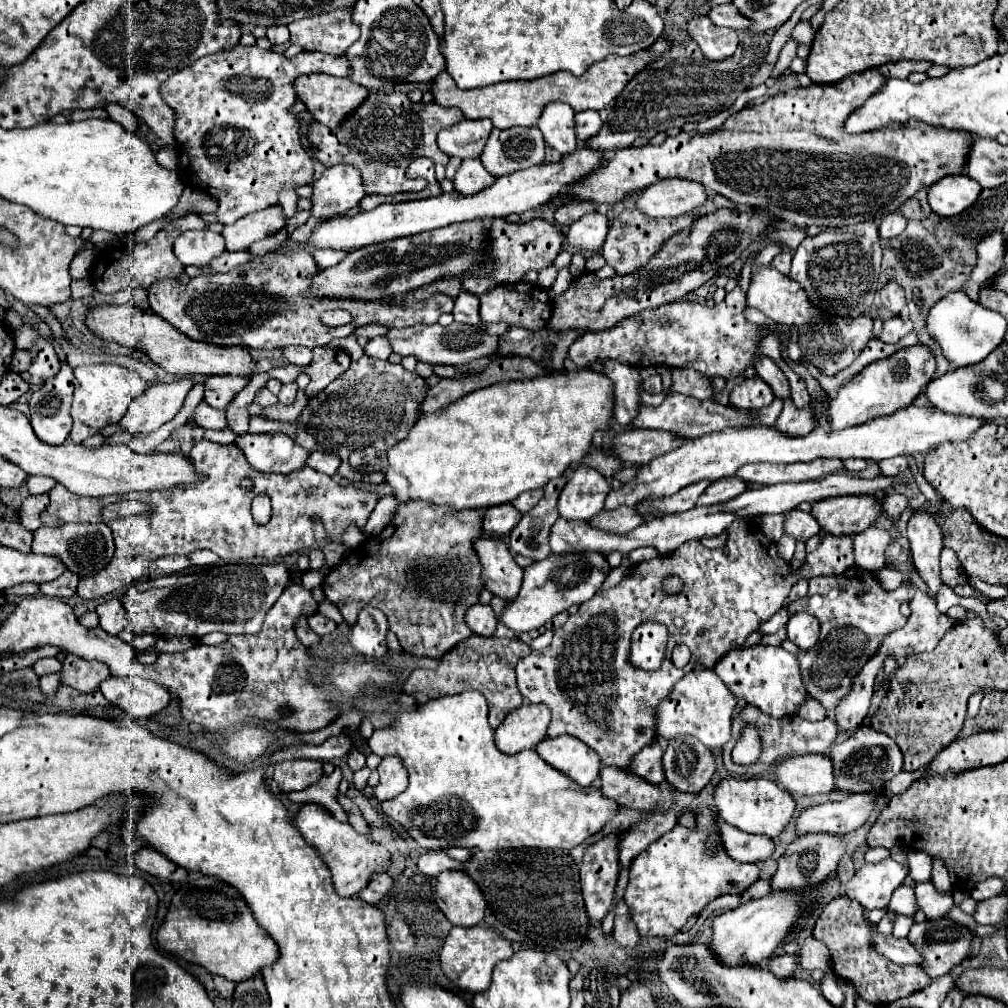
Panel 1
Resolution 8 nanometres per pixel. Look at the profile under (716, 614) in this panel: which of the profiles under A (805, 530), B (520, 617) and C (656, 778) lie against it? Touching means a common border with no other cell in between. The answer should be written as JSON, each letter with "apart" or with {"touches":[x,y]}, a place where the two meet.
{"A":{"touches":[811,537]},"B":{"touches":[591,597]},"C":{"touches":[637,753]}}

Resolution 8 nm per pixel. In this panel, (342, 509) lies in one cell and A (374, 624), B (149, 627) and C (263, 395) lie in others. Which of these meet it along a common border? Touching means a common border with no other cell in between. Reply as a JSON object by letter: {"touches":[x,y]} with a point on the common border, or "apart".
{"A":"apart","B":{"touches":[233,561]},"C":"apart"}

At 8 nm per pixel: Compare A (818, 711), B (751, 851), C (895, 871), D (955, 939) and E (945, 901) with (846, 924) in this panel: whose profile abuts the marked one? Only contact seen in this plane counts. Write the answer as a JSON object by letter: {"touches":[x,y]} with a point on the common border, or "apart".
{"A":"apart","B":"apart","C":{"touches":[856,901]},"D":{"touches":[925,972]},"E":"apart"}

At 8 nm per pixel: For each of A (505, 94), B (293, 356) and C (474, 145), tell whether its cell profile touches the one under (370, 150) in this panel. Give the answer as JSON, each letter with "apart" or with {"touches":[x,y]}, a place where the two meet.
{"A":{"touches":[450,106]},"B":"apart","C":{"touches":[439,131]}}

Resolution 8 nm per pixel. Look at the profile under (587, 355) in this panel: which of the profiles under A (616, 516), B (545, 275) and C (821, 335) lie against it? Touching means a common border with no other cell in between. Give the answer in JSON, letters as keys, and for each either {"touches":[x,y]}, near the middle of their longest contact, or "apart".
{"A":"apart","B":"apart","C":{"touches":[746,299]}}

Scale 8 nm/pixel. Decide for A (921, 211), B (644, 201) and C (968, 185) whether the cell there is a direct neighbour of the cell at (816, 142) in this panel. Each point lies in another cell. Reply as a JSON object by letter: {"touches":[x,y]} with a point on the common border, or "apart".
{"A":{"touches":[912,196]},"B":{"touches":[678,177]},"C":{"touches":[943,177]}}

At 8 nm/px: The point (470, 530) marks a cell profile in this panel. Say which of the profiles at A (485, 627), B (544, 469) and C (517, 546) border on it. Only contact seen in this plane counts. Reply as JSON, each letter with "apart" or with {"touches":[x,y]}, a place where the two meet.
{"A":{"touches":[464,618]},"B":{"touches":[441,504]},"C":"apart"}

